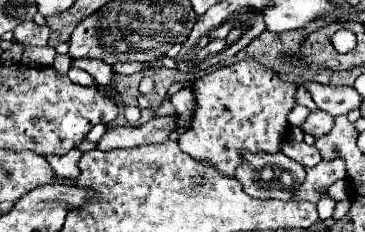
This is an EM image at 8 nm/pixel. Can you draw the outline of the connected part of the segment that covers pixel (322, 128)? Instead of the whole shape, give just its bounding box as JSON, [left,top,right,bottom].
[302,110,334,138]

